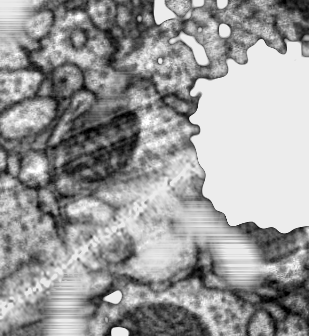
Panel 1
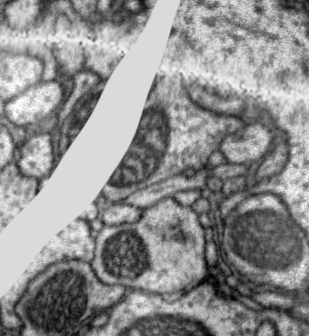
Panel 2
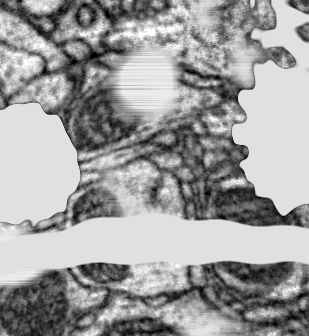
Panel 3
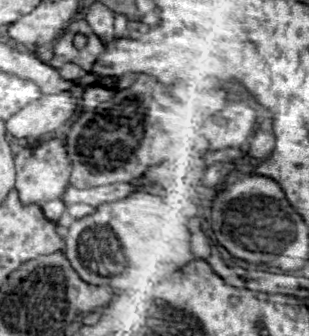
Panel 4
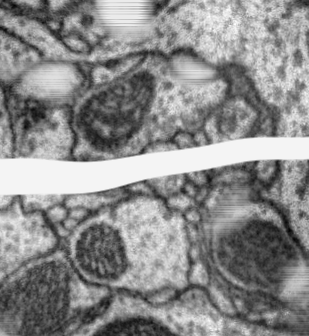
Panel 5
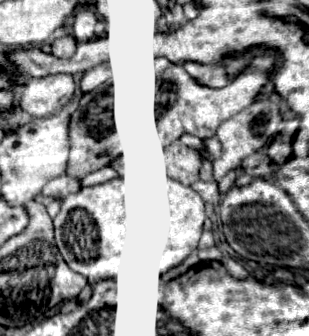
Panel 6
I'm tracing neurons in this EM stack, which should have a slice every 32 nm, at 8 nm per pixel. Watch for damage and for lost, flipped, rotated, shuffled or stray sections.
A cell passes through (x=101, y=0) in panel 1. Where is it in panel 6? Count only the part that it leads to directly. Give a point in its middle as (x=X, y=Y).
(x=84, y=24)

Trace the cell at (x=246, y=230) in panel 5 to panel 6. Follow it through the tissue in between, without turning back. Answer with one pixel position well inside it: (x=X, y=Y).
(x=264, y=224)

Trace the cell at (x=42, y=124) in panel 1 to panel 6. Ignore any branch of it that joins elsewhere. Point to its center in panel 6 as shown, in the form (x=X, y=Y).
(x=47, y=95)

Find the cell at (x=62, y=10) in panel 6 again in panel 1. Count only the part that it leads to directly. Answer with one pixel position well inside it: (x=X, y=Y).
(x=38, y=25)

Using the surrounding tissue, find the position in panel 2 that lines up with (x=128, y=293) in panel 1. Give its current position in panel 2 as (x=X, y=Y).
(x=138, y=304)

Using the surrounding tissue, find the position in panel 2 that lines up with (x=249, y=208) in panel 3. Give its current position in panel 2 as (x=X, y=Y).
(x=262, y=228)

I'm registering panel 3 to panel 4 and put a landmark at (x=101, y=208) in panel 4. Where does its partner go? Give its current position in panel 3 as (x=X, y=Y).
(x=99, y=174)

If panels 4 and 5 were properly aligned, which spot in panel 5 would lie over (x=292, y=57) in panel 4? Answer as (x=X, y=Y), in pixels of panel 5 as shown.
(x=291, y=52)

